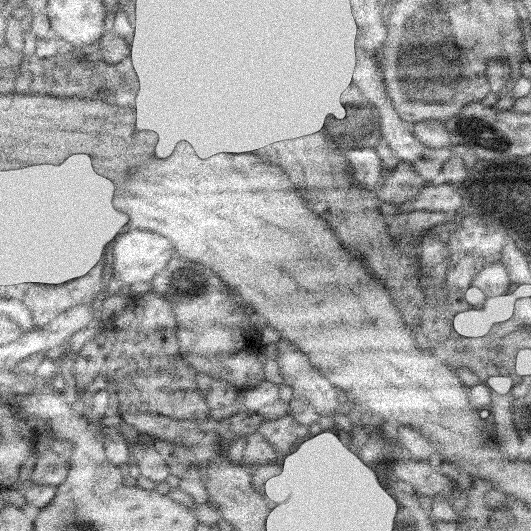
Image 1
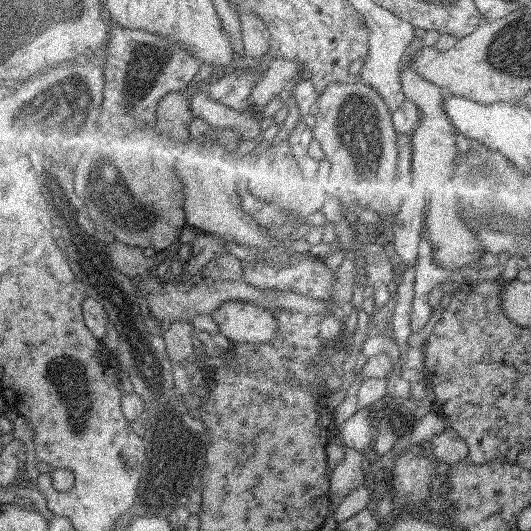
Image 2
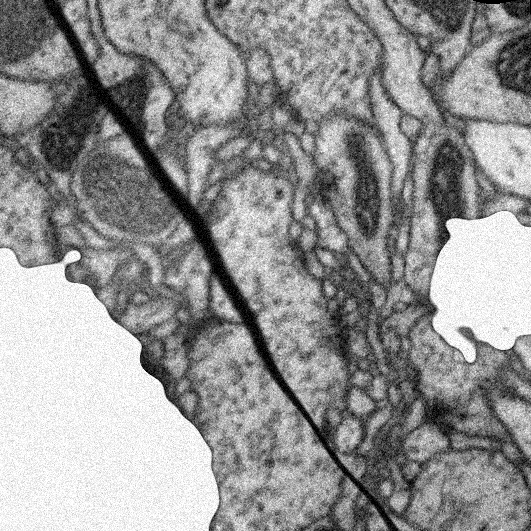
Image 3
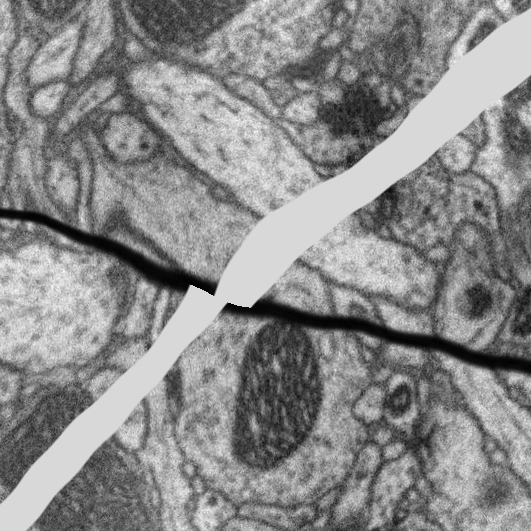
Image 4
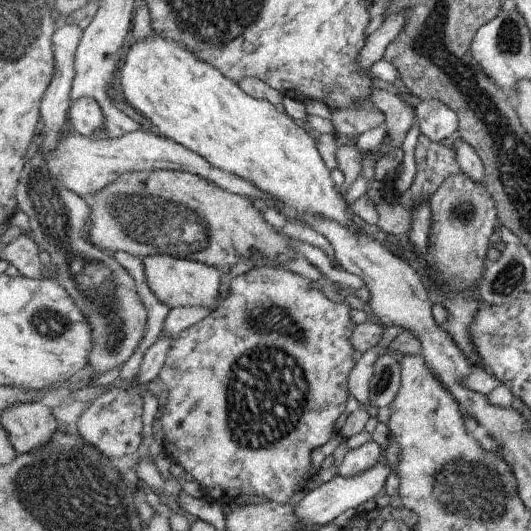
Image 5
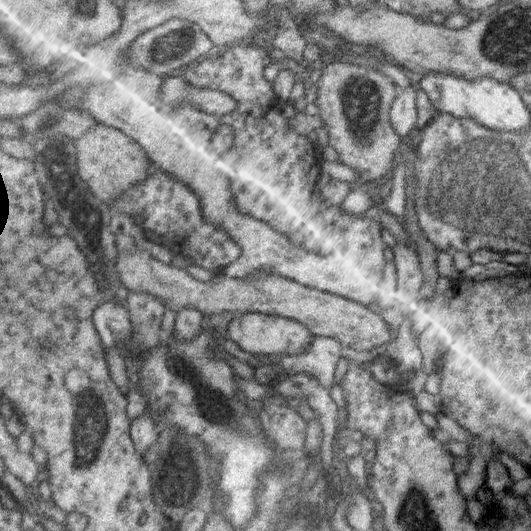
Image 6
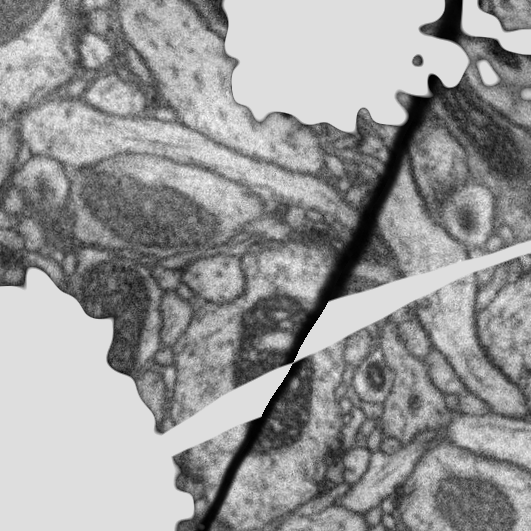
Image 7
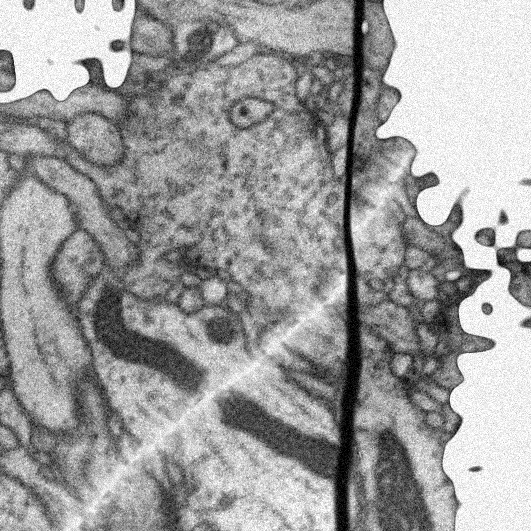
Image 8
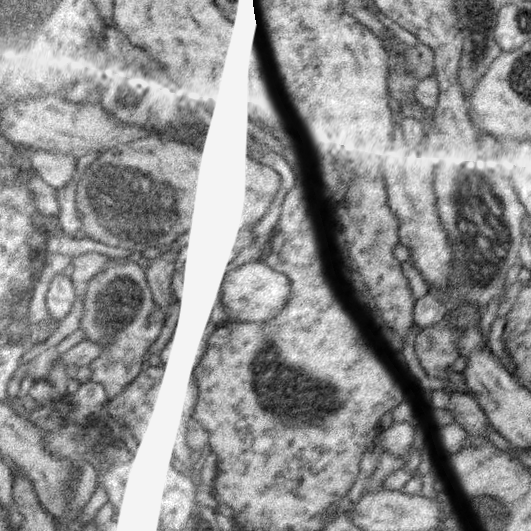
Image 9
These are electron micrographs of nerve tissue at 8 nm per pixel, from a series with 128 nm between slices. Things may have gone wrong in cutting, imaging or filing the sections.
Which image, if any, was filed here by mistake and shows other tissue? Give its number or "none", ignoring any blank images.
1

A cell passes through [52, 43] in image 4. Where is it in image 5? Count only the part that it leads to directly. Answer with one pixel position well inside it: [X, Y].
[100, 54]

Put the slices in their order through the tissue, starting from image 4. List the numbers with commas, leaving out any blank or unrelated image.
4, 5, 7, 9, 3, 2, 6, 8

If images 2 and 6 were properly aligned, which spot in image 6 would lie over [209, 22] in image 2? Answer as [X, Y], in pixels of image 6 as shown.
[209, 18]

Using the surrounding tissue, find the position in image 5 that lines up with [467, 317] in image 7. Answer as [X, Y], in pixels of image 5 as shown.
[482, 318]

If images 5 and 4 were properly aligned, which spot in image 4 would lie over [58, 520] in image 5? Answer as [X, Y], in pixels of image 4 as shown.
[71, 530]

